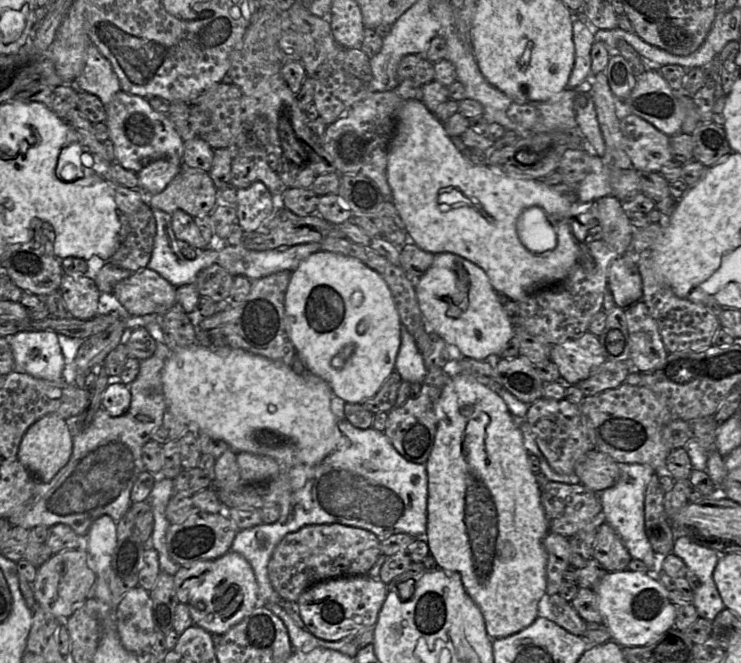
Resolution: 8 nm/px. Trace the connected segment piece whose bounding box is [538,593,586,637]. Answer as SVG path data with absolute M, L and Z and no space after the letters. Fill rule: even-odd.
M557 594L546 597L551 604L542 605L543 599L539 604L538 616L545 617L567 632L583 637L586 622L579 616L570 602L565 601Z

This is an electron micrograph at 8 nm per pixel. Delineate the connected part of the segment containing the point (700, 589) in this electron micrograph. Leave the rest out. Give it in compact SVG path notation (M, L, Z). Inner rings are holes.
M688 537L676 538L671 553L681 558L687 567L685 578L693 591L692 604L699 617L713 621L725 609L713 579L715 566L724 554Z

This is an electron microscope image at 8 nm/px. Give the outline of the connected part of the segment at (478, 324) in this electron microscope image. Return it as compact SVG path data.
M441 253L434 257L430 268L415 283L417 302L425 324L454 349L461 357L493 361L499 357L514 336L515 326L499 301L498 292L493 288L486 273L471 261L452 253Z

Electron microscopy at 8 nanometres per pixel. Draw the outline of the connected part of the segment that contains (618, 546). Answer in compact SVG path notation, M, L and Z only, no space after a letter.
M604 521L598 527L592 556L608 572L628 570L632 559L619 535Z

